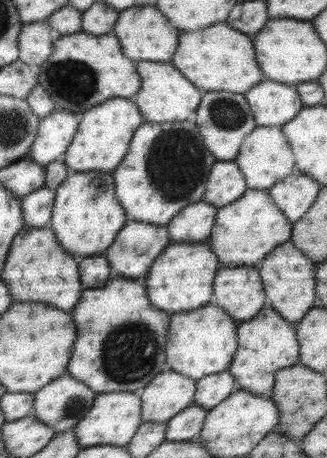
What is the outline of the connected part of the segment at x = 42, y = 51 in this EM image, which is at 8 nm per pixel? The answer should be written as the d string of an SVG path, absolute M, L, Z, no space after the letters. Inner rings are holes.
M47 21L24 24L18 35L18 60L25 65L45 63L53 51L55 38L55 31Z

